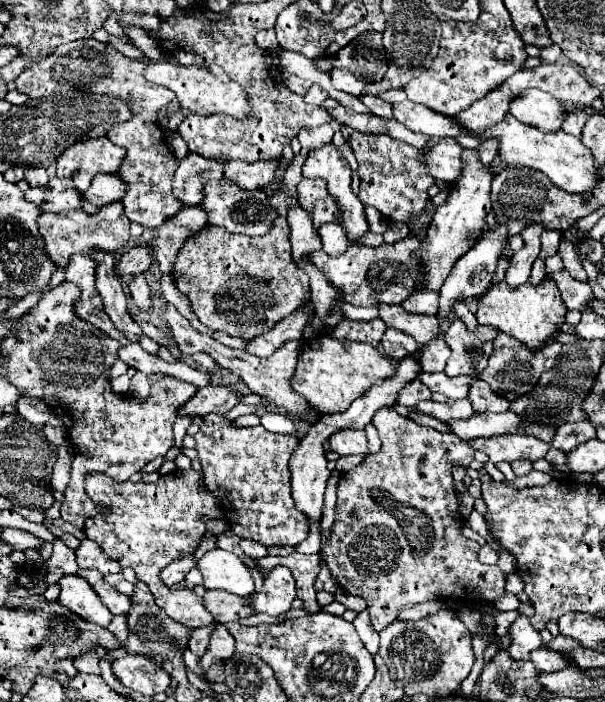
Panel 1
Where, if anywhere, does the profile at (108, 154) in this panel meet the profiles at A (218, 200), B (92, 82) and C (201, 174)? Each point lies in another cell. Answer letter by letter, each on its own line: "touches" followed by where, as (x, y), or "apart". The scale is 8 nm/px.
A: apart
B: touches (118, 145)
C: apart

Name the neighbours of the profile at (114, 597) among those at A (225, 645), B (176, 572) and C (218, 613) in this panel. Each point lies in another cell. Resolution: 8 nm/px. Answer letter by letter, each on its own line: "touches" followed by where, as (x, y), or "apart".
A: apart
B: apart
C: apart

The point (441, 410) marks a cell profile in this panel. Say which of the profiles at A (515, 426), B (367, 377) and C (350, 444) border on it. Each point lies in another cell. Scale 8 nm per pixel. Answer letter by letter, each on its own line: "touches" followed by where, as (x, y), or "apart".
A: touches (462, 418)
B: apart
C: apart

